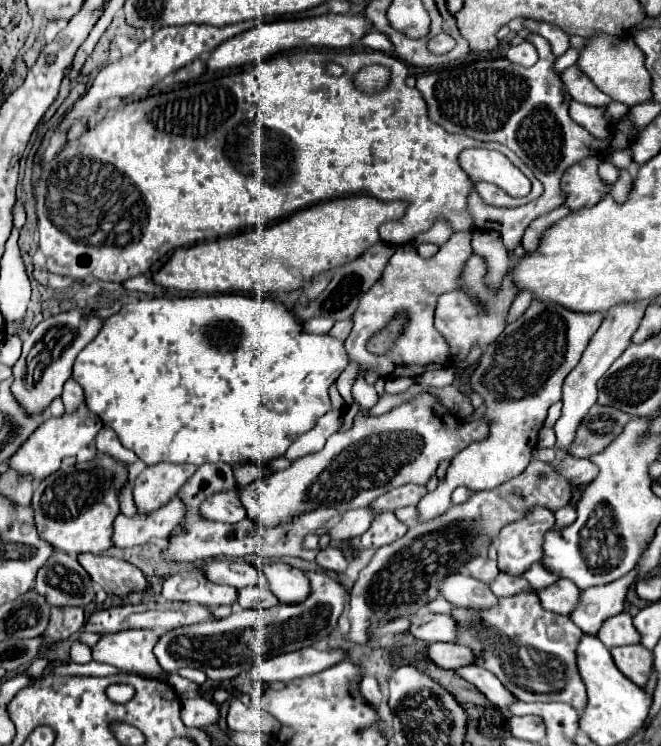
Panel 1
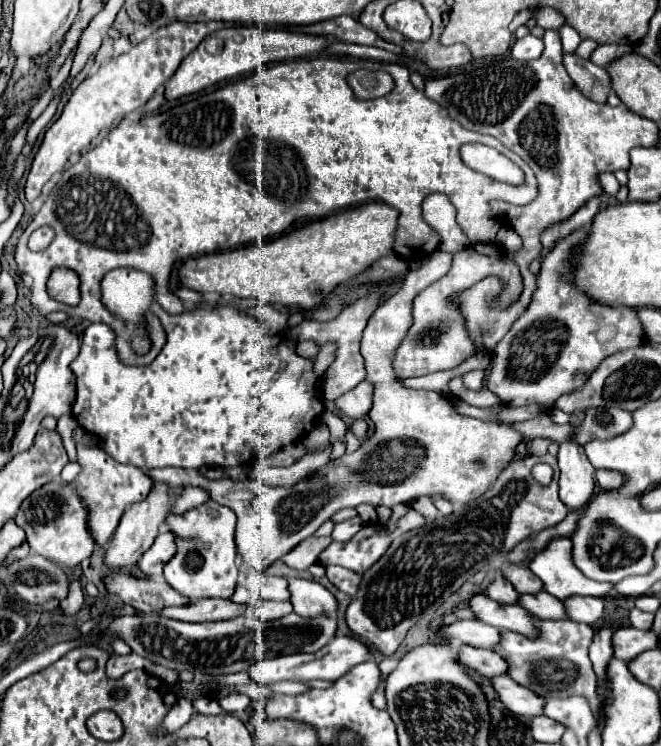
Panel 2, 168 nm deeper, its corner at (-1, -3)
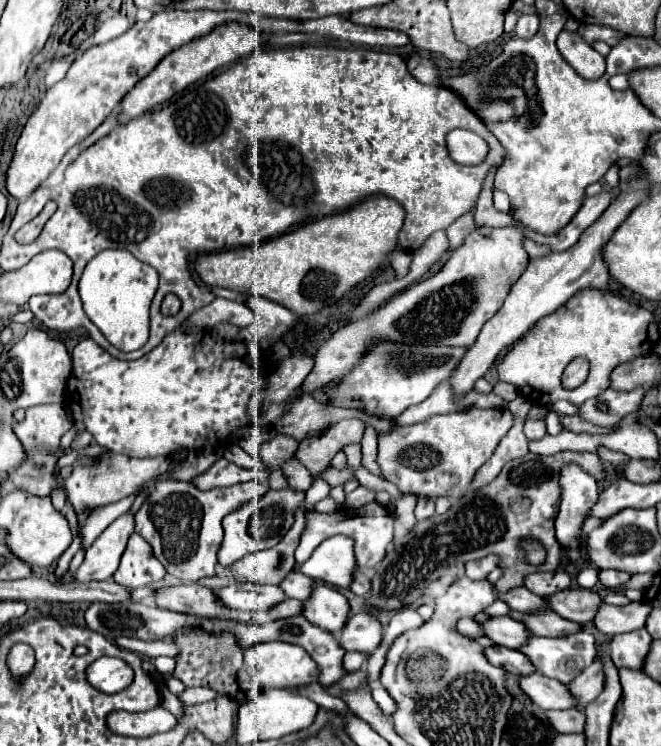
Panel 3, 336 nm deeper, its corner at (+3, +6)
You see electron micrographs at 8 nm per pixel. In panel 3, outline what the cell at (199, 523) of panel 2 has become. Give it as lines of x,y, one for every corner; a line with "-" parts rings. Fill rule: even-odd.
161,480
135,512
135,532
151,544
153,556
165,566
165,570
181,582
195,582
205,576
215,576
217,546
221,546
223,534
223,516
239,510
245,502
263,498
267,492
269,486
261,484
259,480
205,492
195,488
191,482
-
145,530
153,530
153,536
143,534

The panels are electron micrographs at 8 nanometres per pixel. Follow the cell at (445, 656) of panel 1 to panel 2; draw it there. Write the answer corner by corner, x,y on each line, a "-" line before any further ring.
461,645
457,649
459,657
457,661
467,667
477,671
483,677
497,677
505,673
507,663
491,649
477,649
477,647
469,647
469,645

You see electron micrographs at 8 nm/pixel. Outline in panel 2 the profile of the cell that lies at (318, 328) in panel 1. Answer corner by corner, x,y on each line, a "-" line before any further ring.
312,340
300,342
296,347
297,353
305,358
315,357
319,351
319,347

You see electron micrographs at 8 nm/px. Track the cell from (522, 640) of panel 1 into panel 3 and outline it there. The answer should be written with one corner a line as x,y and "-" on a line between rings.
589,632
573,638
531,638
521,652
529,656
537,672
569,684
593,660
595,638

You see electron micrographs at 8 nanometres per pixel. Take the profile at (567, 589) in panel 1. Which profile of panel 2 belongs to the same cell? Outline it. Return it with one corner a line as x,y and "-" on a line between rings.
571,595
563,601
565,613
569,621
595,625
603,617
603,599
599,597
583,597
583,595

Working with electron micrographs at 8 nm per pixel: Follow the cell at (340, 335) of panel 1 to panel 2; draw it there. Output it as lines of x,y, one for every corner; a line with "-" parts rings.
327,343
325,345
325,349
319,349
319,353
317,353
317,357
315,357
315,373
317,375
323,375
325,371
327,371
327,367
333,363
333,359
335,359
335,345
333,343

